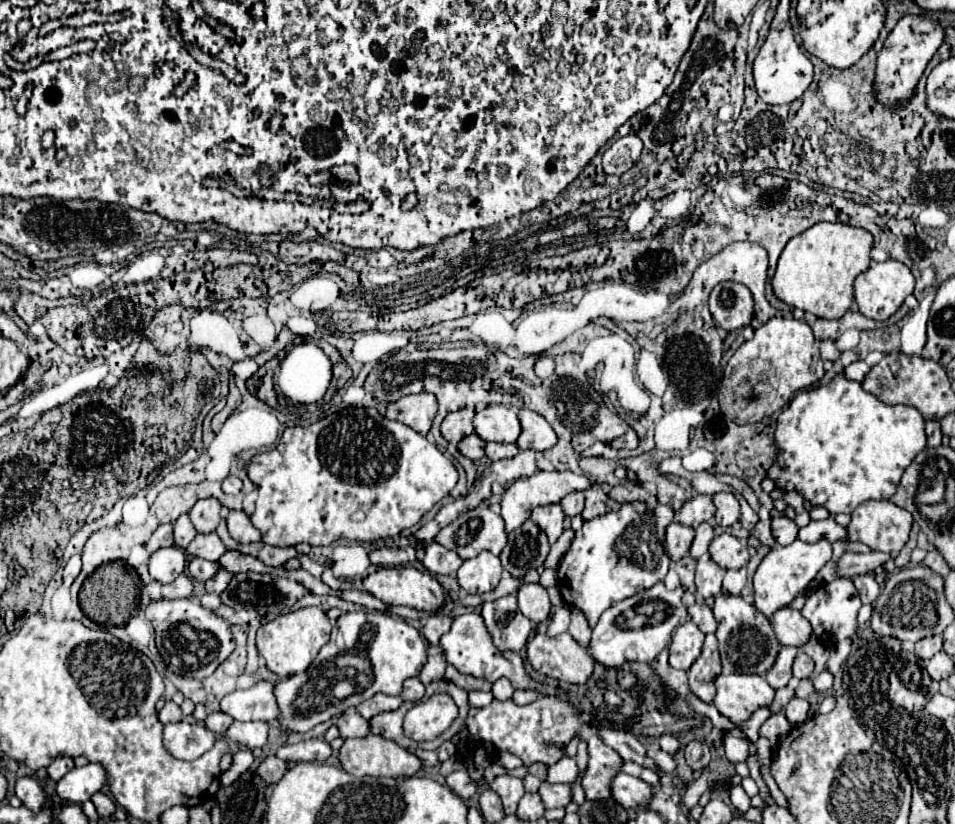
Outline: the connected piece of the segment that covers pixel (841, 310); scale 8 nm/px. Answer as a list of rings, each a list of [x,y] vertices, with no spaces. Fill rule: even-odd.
[[[819,222],[811,226],[809,230],[791,238],[785,250],[781,252],[777,262],[777,272],[771,280],[775,296],[793,308],[801,308],[805,312],[815,314],[817,318],[841,318],[853,304],[853,280],[857,278],[857,274],[869,268],[871,244],[873,244],[873,236],[863,228],[853,228],[839,222],[835,224]]]

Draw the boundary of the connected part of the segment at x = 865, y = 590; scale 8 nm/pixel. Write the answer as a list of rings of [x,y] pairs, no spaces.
[[[861,574],[853,578],[855,588],[863,600],[863,604],[873,604],[873,600],[879,596],[879,584],[875,582],[873,574]]]

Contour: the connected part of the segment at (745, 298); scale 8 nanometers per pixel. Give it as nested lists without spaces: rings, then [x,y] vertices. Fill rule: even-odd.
[[[721,282],[711,292],[709,310],[715,322],[727,332],[743,328],[753,318],[751,292],[739,282]]]

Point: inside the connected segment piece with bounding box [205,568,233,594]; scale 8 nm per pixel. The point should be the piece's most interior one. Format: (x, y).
(220, 581)

